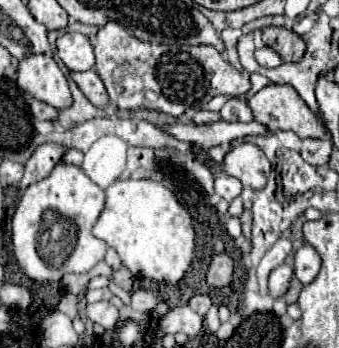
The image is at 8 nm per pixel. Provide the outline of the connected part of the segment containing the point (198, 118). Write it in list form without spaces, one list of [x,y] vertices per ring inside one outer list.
[[[200,110],[194,114],[192,118],[196,124],[208,124],[208,122],[220,122],[220,114],[218,112],[210,112],[210,110]]]

